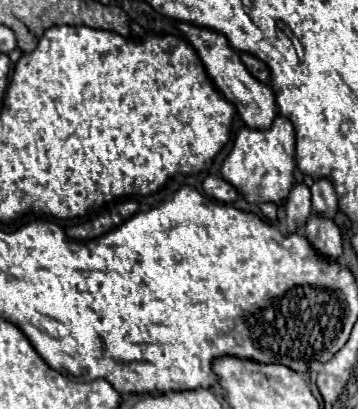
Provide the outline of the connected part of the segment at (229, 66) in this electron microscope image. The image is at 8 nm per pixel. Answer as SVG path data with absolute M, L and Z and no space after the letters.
M180 22L178 24L180 32L188 38L188 42L196 48L208 76L212 78L212 82L216 84L216 88L226 96L226 100L230 100L240 118L246 122L248 128L258 128L258 130L266 130L272 126L274 118L278 116L278 106L276 106L276 98L274 98L274 92L270 86L262 84L260 80L256 80L248 70L246 66L242 64L238 52L234 48L230 48L226 36L214 32L214 30L208 30L208 28L198 28L198 26L192 26L192 24L184 24Z

